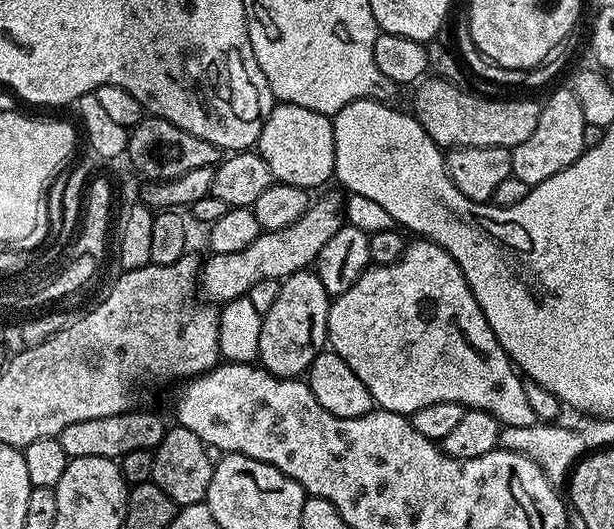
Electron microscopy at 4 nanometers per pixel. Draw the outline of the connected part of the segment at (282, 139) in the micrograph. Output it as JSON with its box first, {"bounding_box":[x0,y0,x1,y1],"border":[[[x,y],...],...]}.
{"bounding_box":[255,102,335,189],"border":[[[278,102],[263,125],[263,133],[257,138],[255,150],[267,161],[274,180],[306,189],[324,188],[335,172],[335,137],[333,121],[328,115],[320,115],[299,105]]]}

